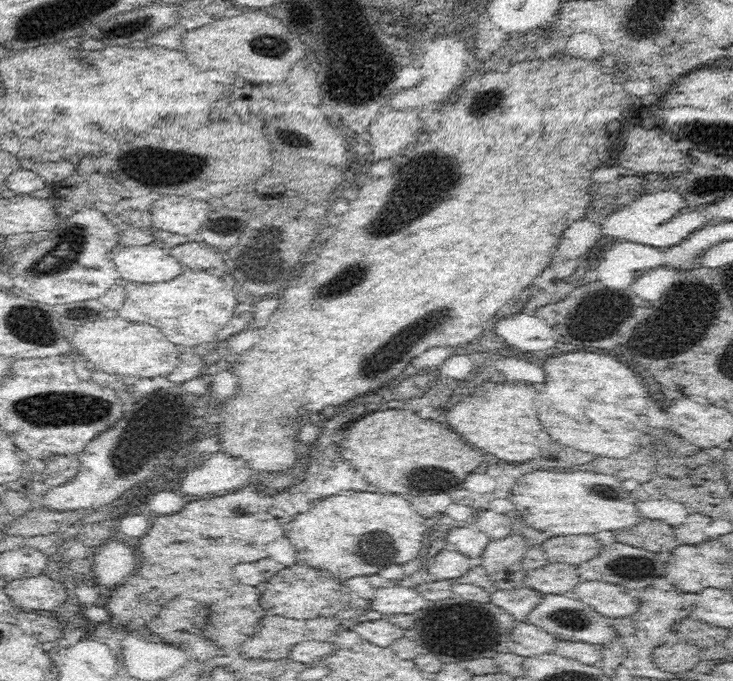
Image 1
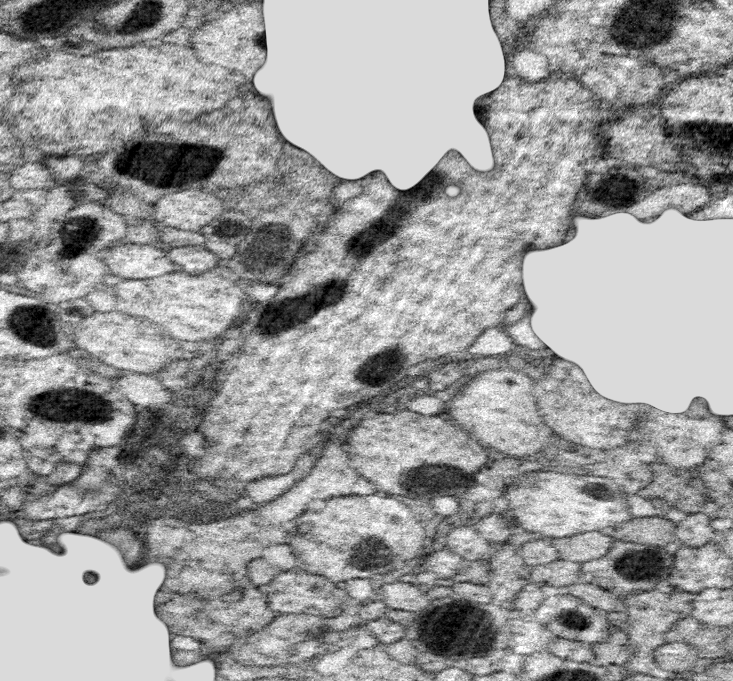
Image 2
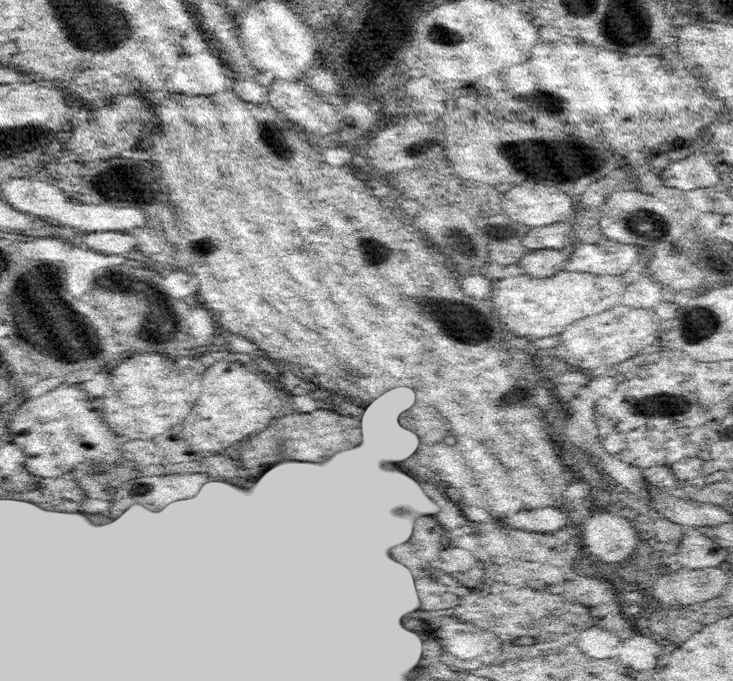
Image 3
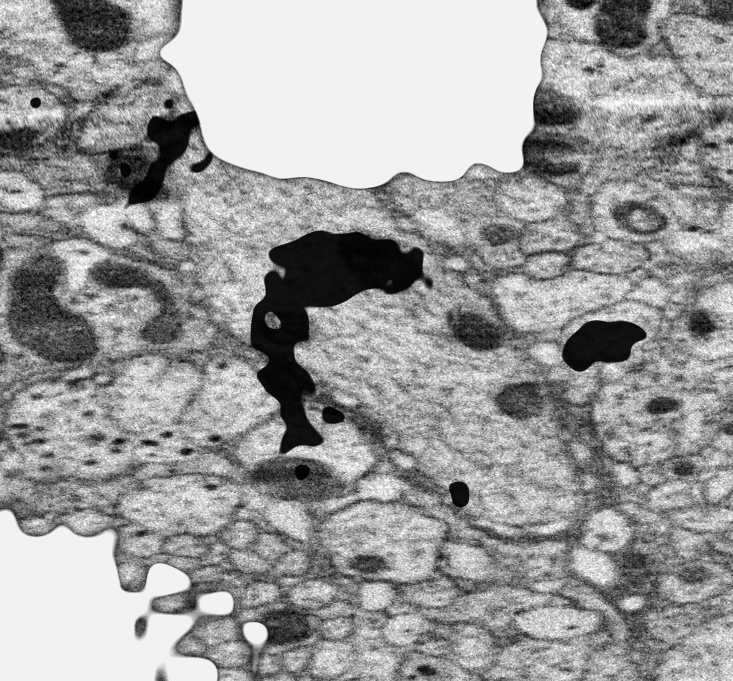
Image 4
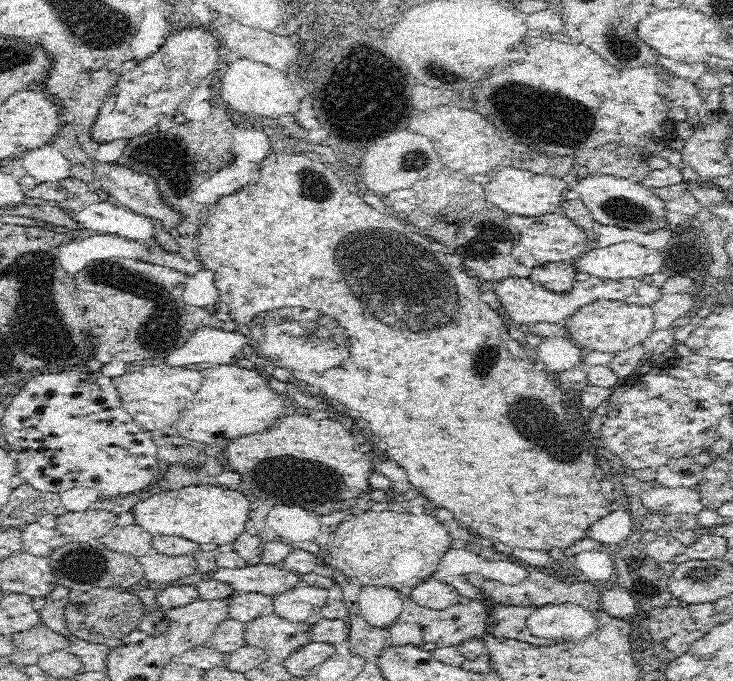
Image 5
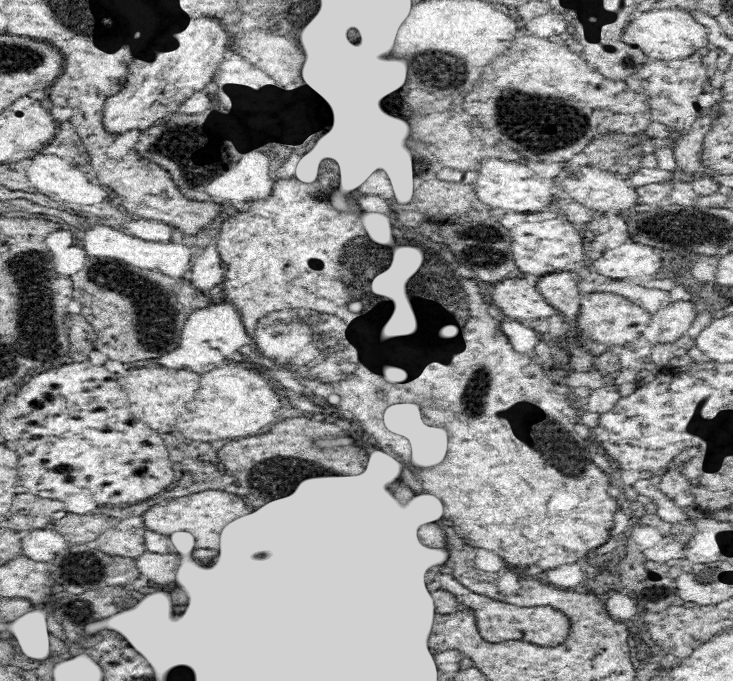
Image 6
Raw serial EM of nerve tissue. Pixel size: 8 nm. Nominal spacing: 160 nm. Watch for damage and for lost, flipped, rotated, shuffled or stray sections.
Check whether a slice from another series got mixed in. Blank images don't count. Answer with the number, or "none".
none

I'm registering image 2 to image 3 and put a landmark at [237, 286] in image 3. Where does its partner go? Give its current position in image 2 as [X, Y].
[495, 286]

